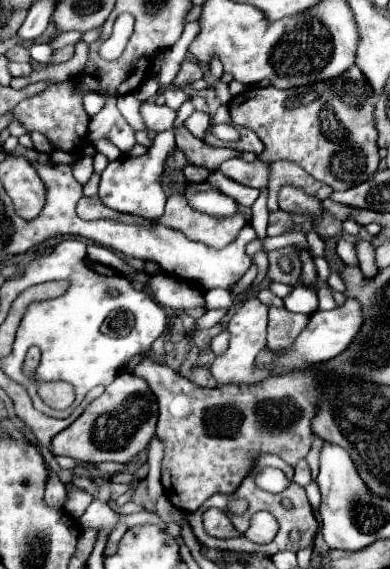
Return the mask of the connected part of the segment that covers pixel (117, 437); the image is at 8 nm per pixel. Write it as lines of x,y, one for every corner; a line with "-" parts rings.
123,373
119,379
115,379
115,383
107,385
101,397
87,405
75,423
71,423
63,433
55,435
51,453
67,455
81,463
127,463
155,437
155,423
157,403
151,395
151,389
147,389
143,379

